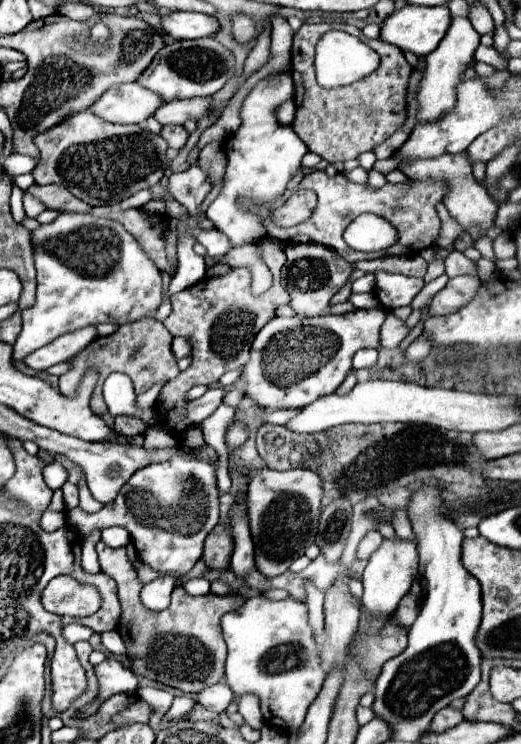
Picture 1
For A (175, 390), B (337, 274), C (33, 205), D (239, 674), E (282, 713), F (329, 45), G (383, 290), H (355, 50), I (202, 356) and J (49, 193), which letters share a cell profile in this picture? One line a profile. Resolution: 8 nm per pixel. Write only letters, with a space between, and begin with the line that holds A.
A I
B
C
D E
F H
G
J

